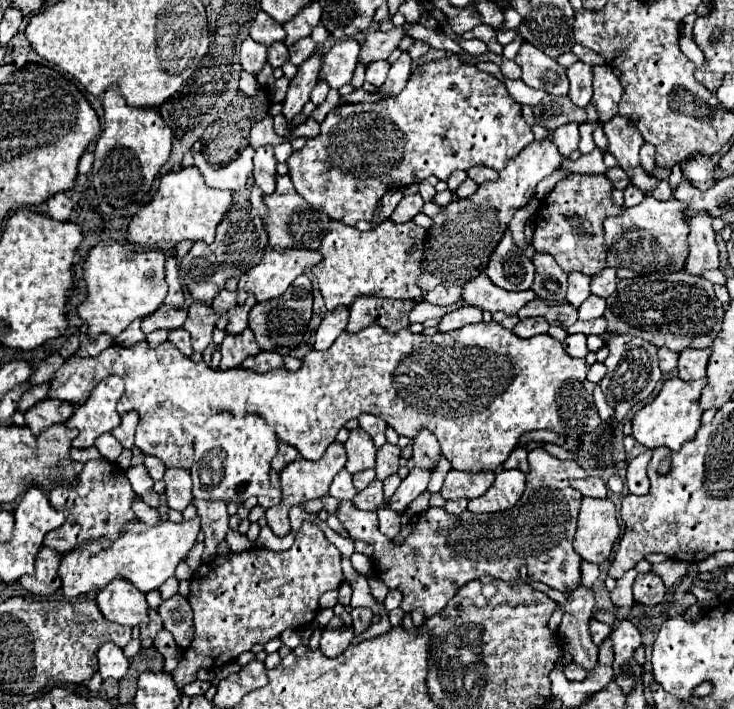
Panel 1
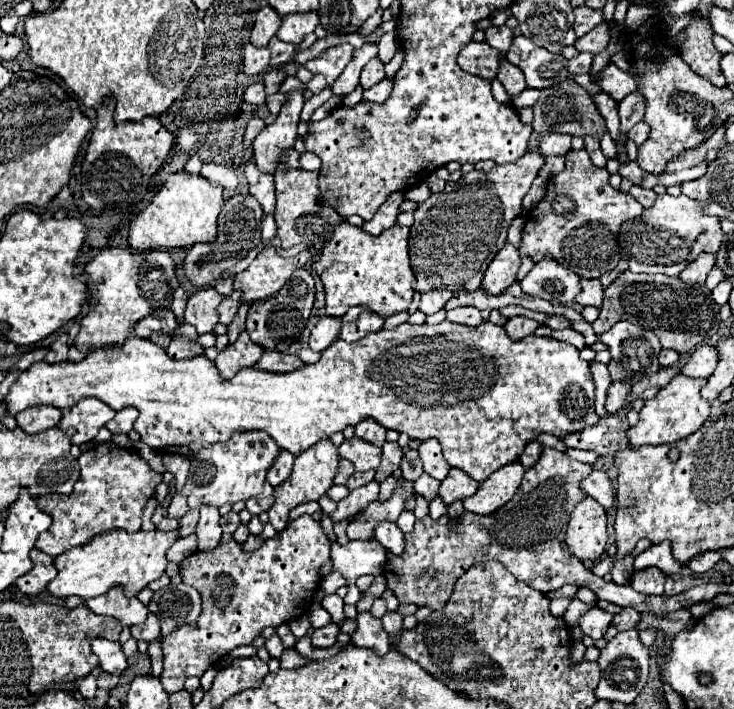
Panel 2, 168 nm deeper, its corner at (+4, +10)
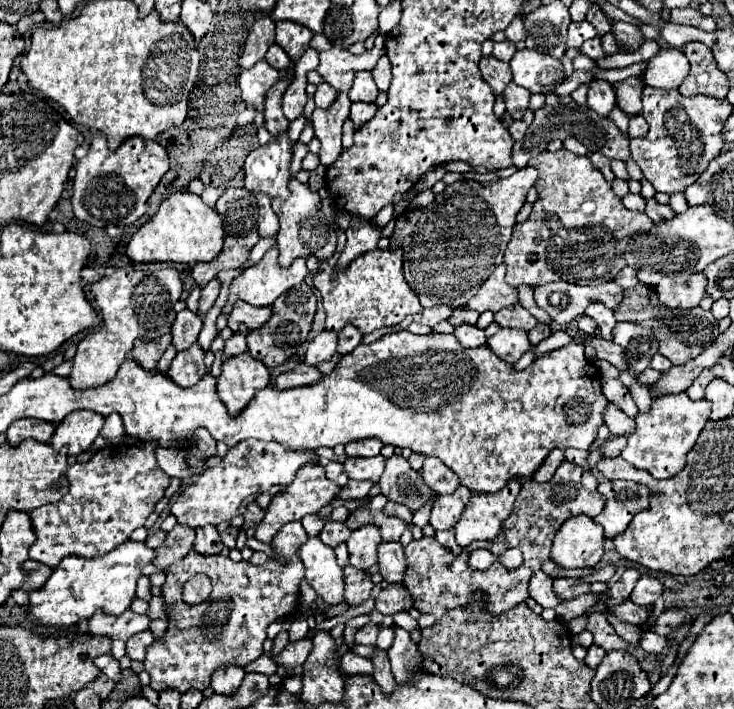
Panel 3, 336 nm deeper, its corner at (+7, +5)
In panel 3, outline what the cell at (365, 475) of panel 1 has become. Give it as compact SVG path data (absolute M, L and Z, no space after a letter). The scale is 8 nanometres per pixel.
M350 479L350 481L340 489L338 499L344 499L344 501L348 501L348 499L362 499L362 497L368 495L370 487L372 487L372 481L354 481L354 479Z

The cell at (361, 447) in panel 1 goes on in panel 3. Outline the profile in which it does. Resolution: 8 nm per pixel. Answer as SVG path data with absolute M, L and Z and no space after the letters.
M378 455L378 457L352 457L344 463L344 469L348 473L350 479L356 479L356 481L362 481L362 479L370 479L374 483L378 483L382 471L384 471L384 457Z

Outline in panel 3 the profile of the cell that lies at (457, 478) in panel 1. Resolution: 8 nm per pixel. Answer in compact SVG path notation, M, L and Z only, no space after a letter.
M460 485L460 489L456 489L456 493L452 495L440 495L432 507L432 515L430 515L430 525L440 531L440 529L452 529L460 517L464 507L468 505L472 493L470 489L464 489L464 485Z

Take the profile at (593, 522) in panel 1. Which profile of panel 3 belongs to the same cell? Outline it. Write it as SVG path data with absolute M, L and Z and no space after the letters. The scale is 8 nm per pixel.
M584 515L568 519L552 541L552 561L564 569L594 567L604 555L604 531Z

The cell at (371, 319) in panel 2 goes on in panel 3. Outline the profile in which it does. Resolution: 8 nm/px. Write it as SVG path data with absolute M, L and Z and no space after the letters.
M346 325L344 331L338 333L338 353L340 355L352 353L358 347L360 339L362 339L362 333L354 325Z

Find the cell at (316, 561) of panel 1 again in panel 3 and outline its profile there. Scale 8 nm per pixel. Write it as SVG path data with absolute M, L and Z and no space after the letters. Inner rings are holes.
M300 521L284 525L274 537L272 547L276 553L290 559L288 565L280 565L274 559L268 559L264 565L252 565L246 561L234 563L224 555L200 557L196 551L190 551L184 559L172 563L164 571L166 581L162 585L162 599L168 603L168 631L162 639L148 645L144 659L144 669L152 679L150 687L154 691L178 689L180 693L186 693L188 689L204 691L218 667L246 667L256 661L264 653L262 643L268 625L292 615L298 607L304 565L300 565L300 559L296 557L296 545L306 539L308 535ZM198 573L212 579L212 595L200 605L186 605L182 601L182 585L188 577Z

